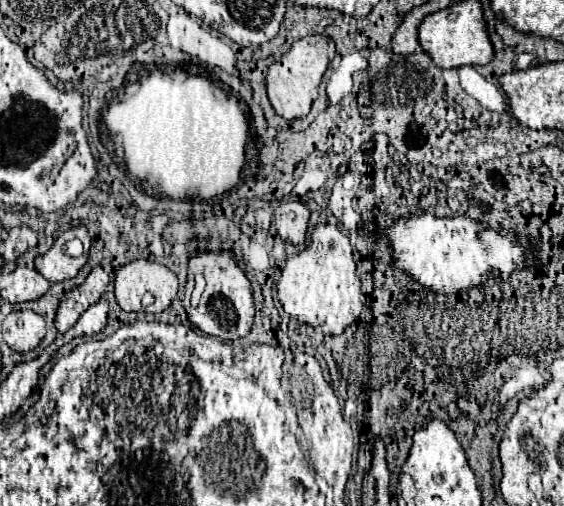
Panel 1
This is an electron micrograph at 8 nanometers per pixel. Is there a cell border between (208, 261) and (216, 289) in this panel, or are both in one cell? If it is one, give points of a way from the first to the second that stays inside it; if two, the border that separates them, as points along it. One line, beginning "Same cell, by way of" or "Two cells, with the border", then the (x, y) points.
Same cell, by way of (216, 275)

